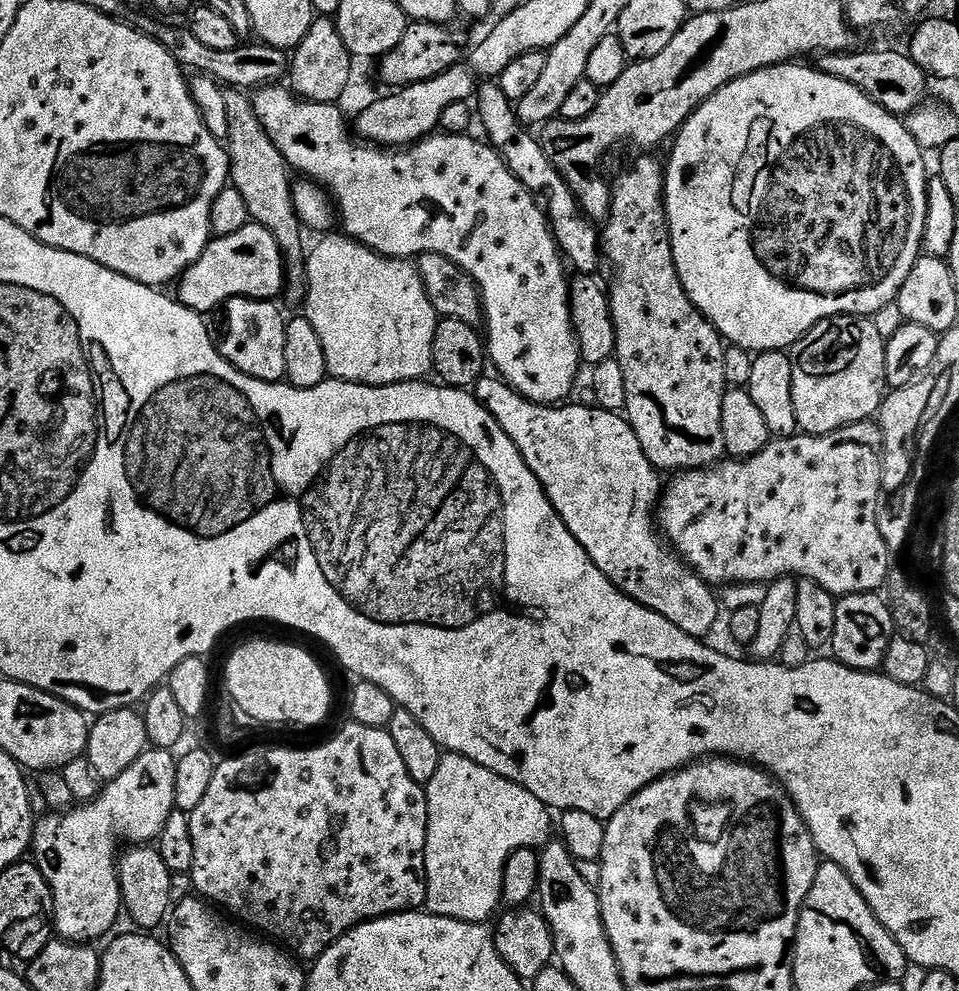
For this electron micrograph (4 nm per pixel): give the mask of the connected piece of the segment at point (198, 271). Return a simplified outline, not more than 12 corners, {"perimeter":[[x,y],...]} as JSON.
{"perimeter":[[249,222],[209,239],[180,277],[180,303],[201,314],[228,300],[275,301],[284,256]]}

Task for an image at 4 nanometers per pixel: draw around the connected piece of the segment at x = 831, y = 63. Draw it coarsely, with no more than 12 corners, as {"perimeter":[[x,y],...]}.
{"perimeter":[[907,51],[826,52],[820,71],[904,118],[929,77]]}

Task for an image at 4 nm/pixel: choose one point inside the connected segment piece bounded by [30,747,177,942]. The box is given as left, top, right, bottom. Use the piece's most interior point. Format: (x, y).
(75, 849)

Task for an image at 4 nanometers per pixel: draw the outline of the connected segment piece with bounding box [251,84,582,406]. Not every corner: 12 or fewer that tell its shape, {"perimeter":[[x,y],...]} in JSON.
{"perimeter":[[255,89],[289,169],[379,256],[450,258],[486,356],[556,406],[582,369],[541,201],[491,144],[357,142]]}

